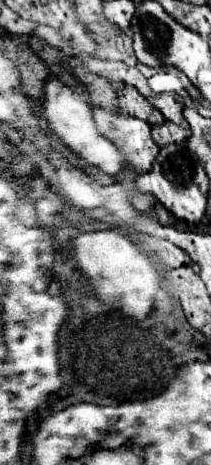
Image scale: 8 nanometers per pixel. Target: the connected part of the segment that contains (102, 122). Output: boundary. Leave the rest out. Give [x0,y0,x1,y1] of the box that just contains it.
[92,106,160,172]

